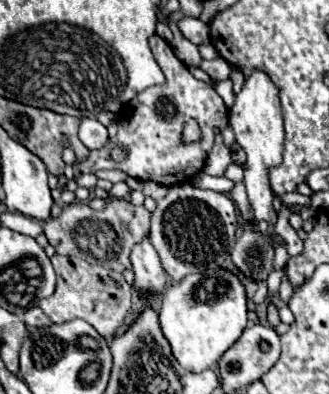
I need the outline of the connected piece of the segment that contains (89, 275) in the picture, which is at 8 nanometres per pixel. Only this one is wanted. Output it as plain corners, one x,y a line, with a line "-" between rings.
54,254
50,260
56,270
58,284
56,284
56,292
50,298
38,302
40,308
46,312
46,316
56,324
82,318
88,324
92,324
100,336
104,336
106,340
112,338
118,332
118,328
124,324
124,318
130,310
132,288
128,286
124,276
120,272
106,270
104,266
92,266
86,260
74,256

